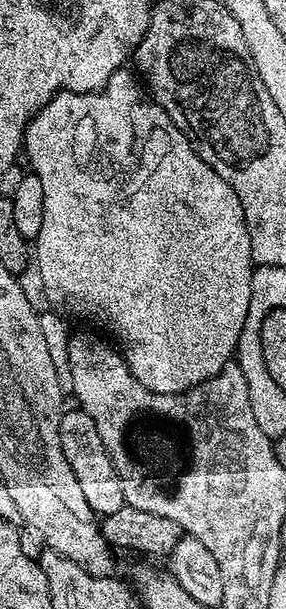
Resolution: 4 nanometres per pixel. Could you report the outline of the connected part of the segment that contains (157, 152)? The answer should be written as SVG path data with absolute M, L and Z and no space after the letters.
M124 69L113 73L106 88L101 91L59 91L29 121L27 131L23 134L23 151L25 159L27 155L31 162L30 170L37 181L41 181L41 190L45 193L45 217L41 221L41 233L37 233L33 240L33 263L39 266L39 283L52 308L72 311L112 331L116 339L114 342L122 348L123 360L131 368L133 377L145 385L145 389L162 395L181 395L198 383L204 383L209 377L221 373L221 369L232 362L236 354L241 329L249 313L251 296L253 264L249 229L245 225L245 213L241 209L241 201L237 201L237 193L233 193L231 186L196 153L195 147L187 140L187 134L177 129L165 109L154 102L150 94L145 93L136 72L131 71Z

